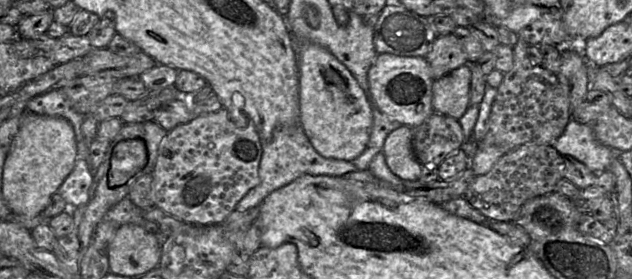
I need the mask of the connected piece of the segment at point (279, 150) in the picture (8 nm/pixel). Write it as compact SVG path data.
M299 119L277 126L269 140L262 140L261 147L262 155L258 168L259 184L249 190L238 202L235 208L237 211L258 207L270 193L302 175L342 176L357 170L351 161L321 156L304 134Z

